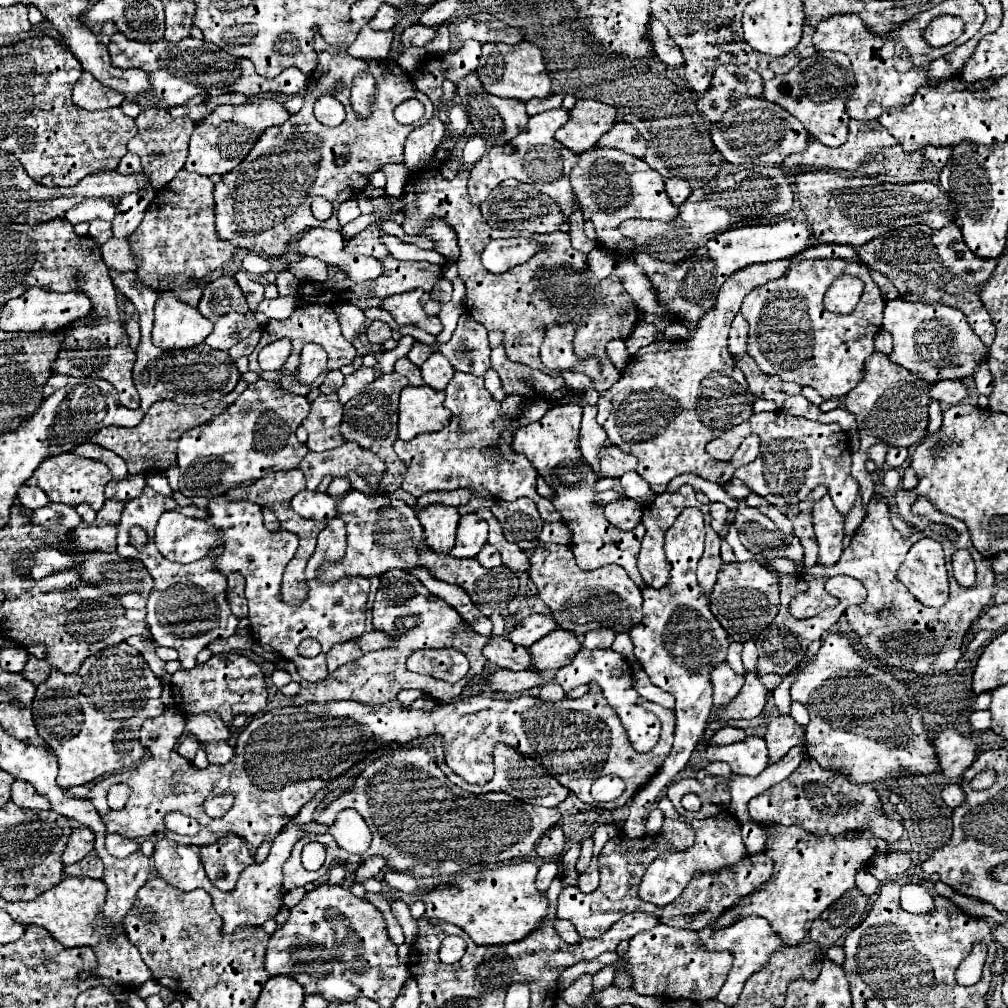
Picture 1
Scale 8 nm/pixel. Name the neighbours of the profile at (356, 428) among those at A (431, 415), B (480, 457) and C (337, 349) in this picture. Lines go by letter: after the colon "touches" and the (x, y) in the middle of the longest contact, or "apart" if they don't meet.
A: touches (397, 410)
B: touches (400, 461)
C: apart

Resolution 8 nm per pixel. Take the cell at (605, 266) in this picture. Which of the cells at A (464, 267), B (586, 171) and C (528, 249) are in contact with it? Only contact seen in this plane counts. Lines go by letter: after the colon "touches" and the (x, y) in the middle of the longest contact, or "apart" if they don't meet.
A: touches (592, 271)
B: touches (608, 249)
C: apart

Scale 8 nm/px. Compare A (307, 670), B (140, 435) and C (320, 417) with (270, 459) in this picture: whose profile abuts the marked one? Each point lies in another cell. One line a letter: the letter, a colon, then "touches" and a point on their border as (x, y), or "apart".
A: touches (216, 496)
B: touches (179, 439)
C: touches (307, 415)

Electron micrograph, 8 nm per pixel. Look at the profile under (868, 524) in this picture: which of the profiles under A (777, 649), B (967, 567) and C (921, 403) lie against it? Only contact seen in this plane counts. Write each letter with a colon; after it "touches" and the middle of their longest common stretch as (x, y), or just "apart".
A: touches (809, 616)
B: touches (974, 567)
C: touches (871, 497)

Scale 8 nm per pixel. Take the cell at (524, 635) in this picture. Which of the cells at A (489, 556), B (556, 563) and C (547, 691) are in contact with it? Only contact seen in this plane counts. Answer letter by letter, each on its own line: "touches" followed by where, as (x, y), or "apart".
A: apart
B: touches (555, 621)
C: apart

